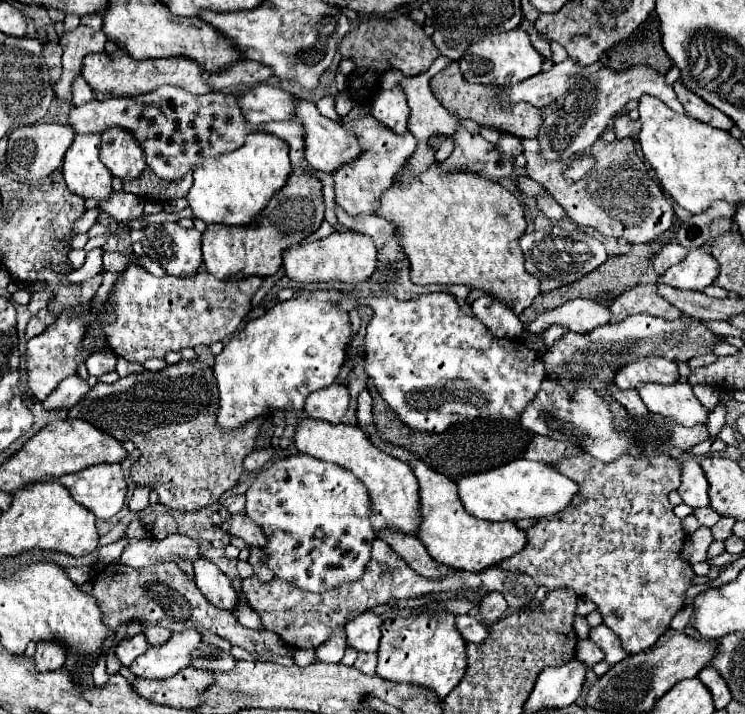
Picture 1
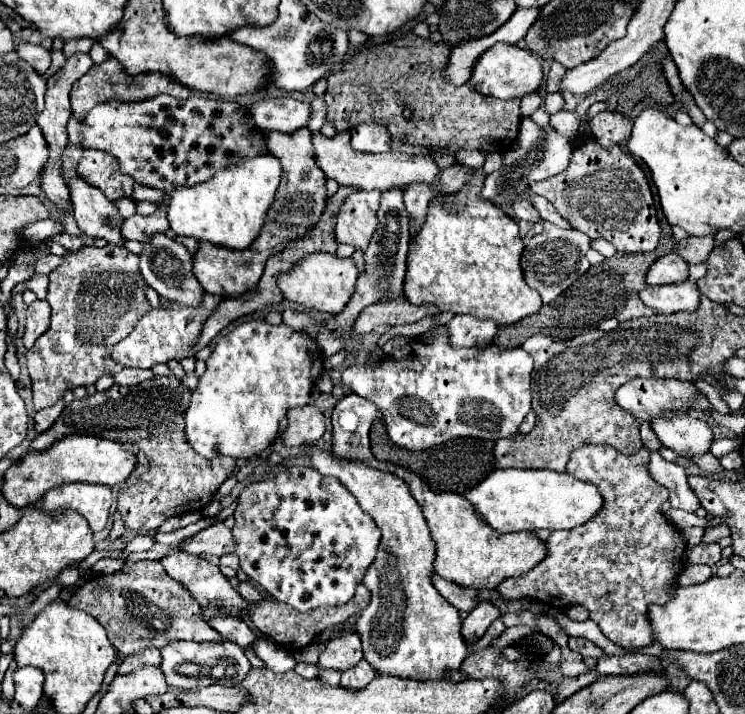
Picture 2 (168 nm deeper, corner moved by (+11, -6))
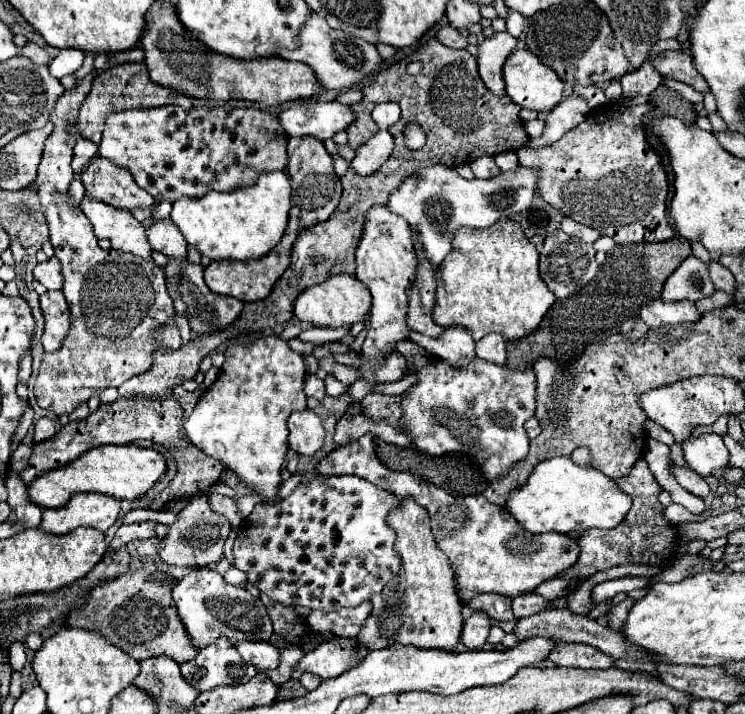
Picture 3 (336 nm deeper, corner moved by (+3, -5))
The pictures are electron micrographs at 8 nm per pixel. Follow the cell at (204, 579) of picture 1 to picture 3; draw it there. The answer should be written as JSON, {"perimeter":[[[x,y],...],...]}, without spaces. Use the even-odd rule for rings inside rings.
{"perimeter":[[[240,642],[236,644],[236,650],[258,672],[274,670],[280,664],[280,652],[270,642]]]}

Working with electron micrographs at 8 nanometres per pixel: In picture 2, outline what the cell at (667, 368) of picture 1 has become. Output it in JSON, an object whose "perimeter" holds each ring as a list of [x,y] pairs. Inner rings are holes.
{"perimeter":[[[656,377],[632,379],[632,381],[624,383],[624,387],[620,387],[616,391],[616,403],[620,407],[624,407],[626,411],[630,411],[638,419],[650,419],[650,417],[656,417],[656,415],[666,413],[666,411],[688,411],[690,405],[692,405],[694,393],[698,393],[698,389],[690,381],[656,379]]]}

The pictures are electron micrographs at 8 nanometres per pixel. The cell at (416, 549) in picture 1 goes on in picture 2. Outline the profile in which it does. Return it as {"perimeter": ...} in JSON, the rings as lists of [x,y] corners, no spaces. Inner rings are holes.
{"perimeter":[[[432,573],[432,583],[436,587],[436,591],[450,603],[454,605],[458,611],[472,611],[478,603],[478,591],[468,589],[468,587],[460,587],[452,581],[442,579],[440,575]],[[474,593],[476,593],[476,601],[474,601]]]}

